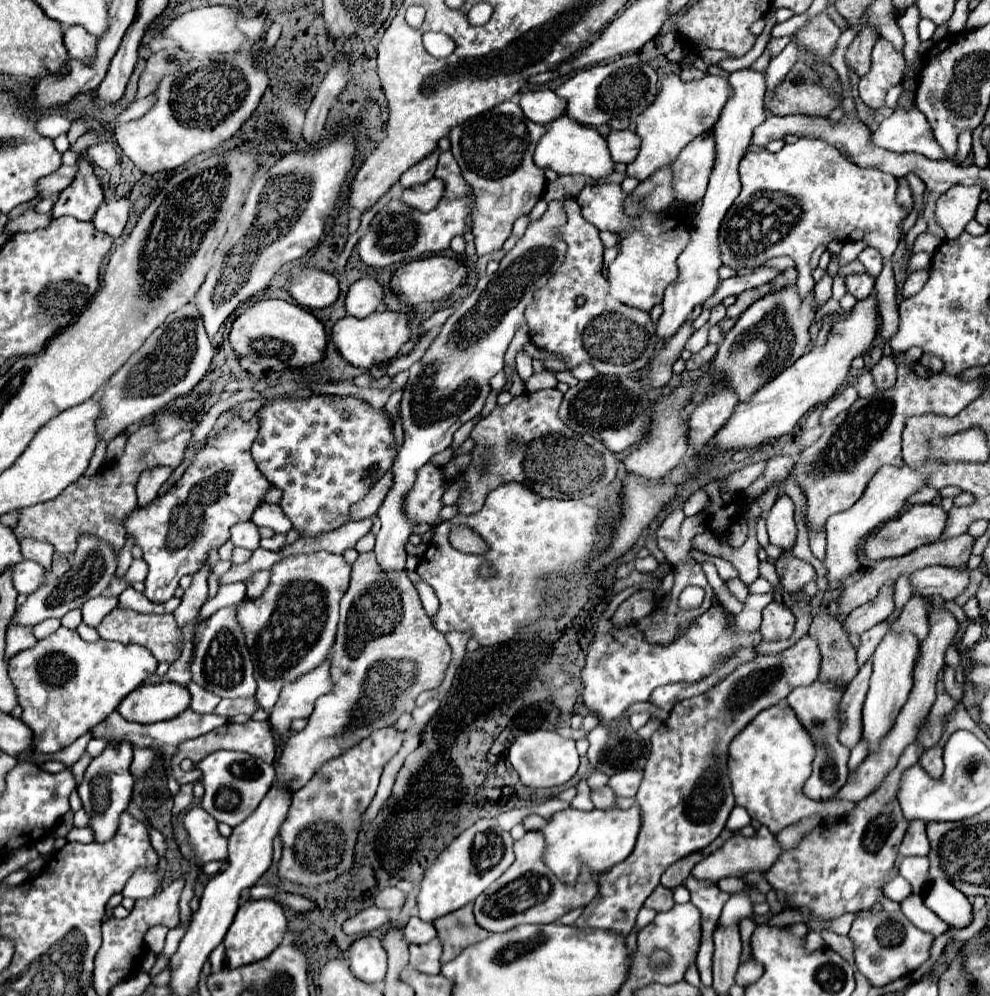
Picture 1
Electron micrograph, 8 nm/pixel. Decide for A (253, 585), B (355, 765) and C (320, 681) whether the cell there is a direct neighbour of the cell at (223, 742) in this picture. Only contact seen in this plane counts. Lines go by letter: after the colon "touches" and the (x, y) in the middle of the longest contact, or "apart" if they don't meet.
A: apart
B: apart
C: touches (272, 729)

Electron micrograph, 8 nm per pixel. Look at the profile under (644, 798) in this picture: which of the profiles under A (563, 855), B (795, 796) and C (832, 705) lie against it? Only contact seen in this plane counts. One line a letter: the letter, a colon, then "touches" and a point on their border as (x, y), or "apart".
A: touches (634, 845)
B: touches (728, 747)
C: touches (798, 687)

